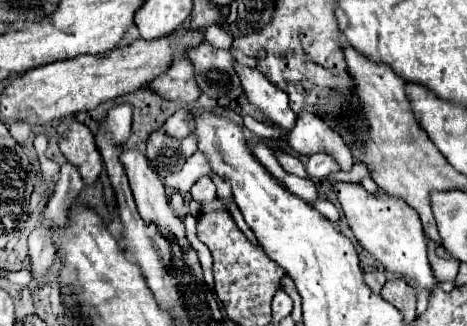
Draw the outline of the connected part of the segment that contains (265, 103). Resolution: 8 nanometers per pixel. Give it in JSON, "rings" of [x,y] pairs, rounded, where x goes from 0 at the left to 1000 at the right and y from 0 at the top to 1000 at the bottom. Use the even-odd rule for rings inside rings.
{"rings":[[[510,190],[505,209],[531,313],[548,325],[561,344],[561,356],[591,380],[595,393],[625,399],[634,380],[634,350],[621,337],[617,294],[600,270],[587,270],[587,258],[578,258],[570,233],[561,233],[561,221],[527,209]]]}

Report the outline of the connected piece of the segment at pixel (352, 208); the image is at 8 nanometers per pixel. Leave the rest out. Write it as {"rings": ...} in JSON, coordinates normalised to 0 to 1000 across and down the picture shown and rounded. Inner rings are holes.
{"rings":[[[724,558],[715,564],[715,583],[771,755],[788,767],[809,804],[818,804],[818,816],[831,834],[852,840],[874,871],[882,871],[891,896],[908,896],[908,890],[925,896],[925,883],[934,883],[934,853],[916,804],[916,773],[912,773],[916,742],[904,712],[895,656],[874,626],[861,626],[861,613],[844,613],[822,589],[809,607],[788,595],[771,564]]]}

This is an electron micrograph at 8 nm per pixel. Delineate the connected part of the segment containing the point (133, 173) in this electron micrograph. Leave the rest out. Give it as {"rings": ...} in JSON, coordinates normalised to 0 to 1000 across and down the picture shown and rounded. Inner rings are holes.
{"rings":[[[287,448],[287,454],[261,454],[257,497],[261,497],[261,509],[266,509],[270,534],[274,534],[278,577],[283,577],[283,589],[287,589],[287,613],[291,613],[291,632],[296,632],[300,663],[304,663],[313,681],[347,687],[347,706],[351,706],[351,712],[360,706],[368,724],[377,724],[381,748],[398,767],[407,748],[403,748],[403,736],[398,736],[398,724],[394,724],[394,681],[364,644],[360,601],[355,601],[355,589],[351,589],[351,564],[347,564],[343,540],[338,540],[330,521],[321,521],[313,479],[300,466],[296,448]]]}

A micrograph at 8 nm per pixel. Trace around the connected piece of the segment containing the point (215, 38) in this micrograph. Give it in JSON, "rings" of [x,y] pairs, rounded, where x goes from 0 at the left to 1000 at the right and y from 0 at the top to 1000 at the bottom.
{"rings":[[[450,80],[450,86],[437,98],[437,117],[441,117],[441,129],[450,129],[450,135],[463,141],[463,147],[493,153],[497,110],[493,110],[488,98],[480,98],[475,86],[467,86],[467,80]]]}

